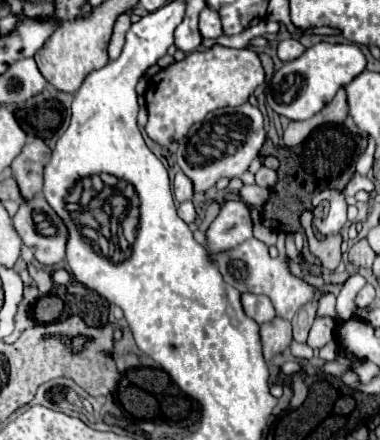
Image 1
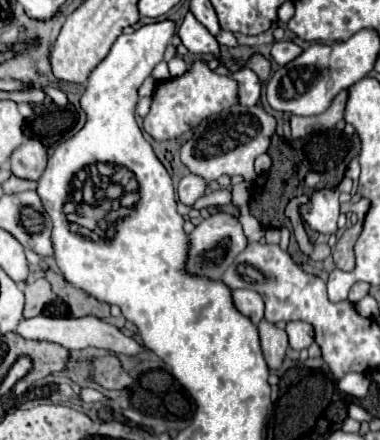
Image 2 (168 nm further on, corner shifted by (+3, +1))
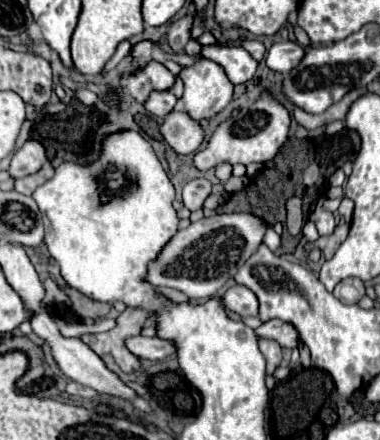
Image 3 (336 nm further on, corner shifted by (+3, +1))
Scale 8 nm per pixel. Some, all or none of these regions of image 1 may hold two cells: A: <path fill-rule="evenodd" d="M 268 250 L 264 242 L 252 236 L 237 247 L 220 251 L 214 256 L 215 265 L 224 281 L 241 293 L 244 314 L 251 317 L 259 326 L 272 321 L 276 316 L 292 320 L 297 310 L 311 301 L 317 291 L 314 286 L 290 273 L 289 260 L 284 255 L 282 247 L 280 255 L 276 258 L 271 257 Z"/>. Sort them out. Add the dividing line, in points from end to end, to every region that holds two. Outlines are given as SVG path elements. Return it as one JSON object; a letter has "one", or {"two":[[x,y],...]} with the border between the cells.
{"A":{"two":[[241,294],[243,292],[264,294],[271,301],[277,315]]}}

